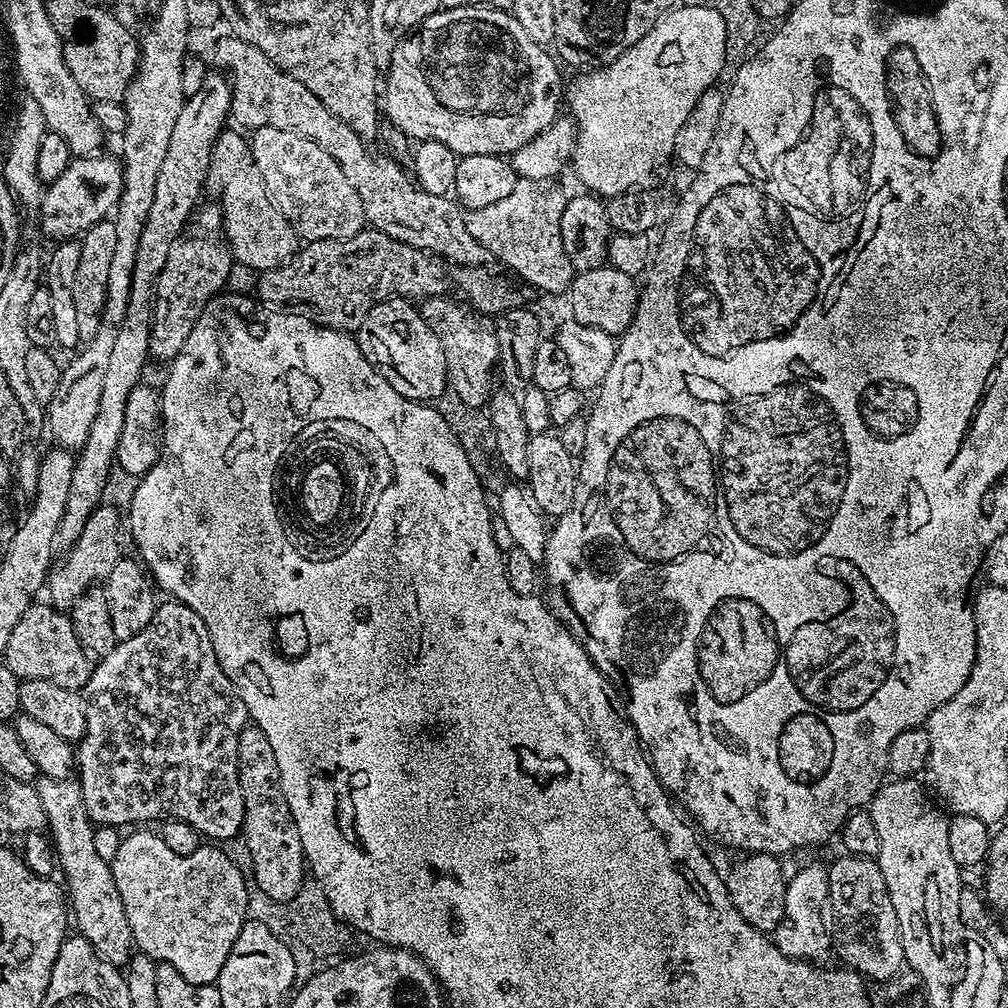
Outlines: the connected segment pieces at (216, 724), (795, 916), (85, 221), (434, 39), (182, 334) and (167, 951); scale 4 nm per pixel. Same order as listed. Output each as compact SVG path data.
M168 598L164 601L157 603L156 613L146 623L146 626L142 630L139 630L138 634L132 638L126 638L125 640L117 642L114 646L114 650L110 650L110 654L106 654L103 658L95 661L90 678L86 682L86 686L82 690L84 701L86 702L86 730L84 731L84 737L78 741L78 747L76 748L76 765L78 767L78 783L82 790L82 802L86 802L86 810L88 816L92 819L93 825L96 826L121 826L120 824L136 824L132 826L144 826L147 820L181 820L184 824L189 824L196 832L201 832L204 836L209 836L209 841L220 842L216 840L232 840L241 835L244 827L244 799L242 798L242 786L240 785L240 779L238 778L238 738L242 734L242 730L249 727L250 717L246 706L242 702L242 698L238 694L238 690L234 686L234 682L230 682L230 678L226 674L226 670L222 670L222 666L218 662L218 654L214 654L214 642L212 641L212 635L210 630L206 630L206 622L202 622L202 618L194 610L190 610L190 606L180 603L175 598Z
M821 865L802 868L789 877L786 890L786 910L772 937L784 954L798 960L818 962L831 951L831 933L824 913L828 898L828 873Z
M105 154L72 158L56 181L43 189L39 215L44 216L44 228L56 238L76 238L89 232L99 220L115 213L116 203L124 189L124 165Z
M472 2L465 3L463 8L441 7L440 11L430 14L422 23L413 28L407 36L401 40L400 44L392 51L388 64L388 93L382 96L382 112L385 117L392 119L392 124L396 128L401 128L408 136L413 136L413 141L437 140L450 150L456 152L457 157L469 156L470 154L494 154L505 158L511 157L513 152L518 151L530 138L542 134L556 121L562 112L562 80L560 84L560 68L556 65L554 57L548 53L549 49L542 44L536 44L533 39L522 30L521 23L518 22L511 11L485 6L479 8Z
M216 206L203 208L198 212L200 232L193 236L185 235L173 242L166 266L162 266L158 274L152 337L148 350L153 357L161 356L164 362L172 361L179 354L186 338L190 338L190 330L194 330L202 310L215 296L225 291L224 283L234 269L232 249L228 247L227 239L221 235L224 226L221 209Z
M148 830L133 831L136 832L133 836L125 835L118 846L118 854L110 862L114 886L118 886L135 947L154 961L174 966L186 982L215 984L222 962L226 962L230 946L234 946L234 938L238 938L250 912L249 881L246 876L244 881L239 866L226 853L219 852L216 849L219 847L196 848L189 856L179 856L162 837L144 831Z

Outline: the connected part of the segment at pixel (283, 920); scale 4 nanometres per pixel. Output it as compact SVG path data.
M315 882L305 883L294 900L277 900L272 908L253 907L251 919L270 926L270 930L290 950L294 958L297 981L307 981L319 972L336 968L346 959L343 936L345 929L337 920L326 894Z

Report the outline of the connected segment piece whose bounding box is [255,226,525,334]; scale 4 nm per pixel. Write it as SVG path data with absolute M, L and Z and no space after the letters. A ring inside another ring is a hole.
M368 226L365 227L363 232L354 234L350 238L342 238L341 240L313 240L305 243L303 247L297 251L296 255L291 256L285 264L280 264L277 268L271 268L270 270L259 273L258 279L260 279L260 281L256 284L257 293L255 292L255 295L258 297L261 304L270 308L276 308L279 312L298 314L302 318L306 318L310 322L314 322L323 328L355 334L359 332L362 322L366 322L366 314L370 314L370 310L373 306L382 303L383 300L391 300L393 298L407 298L412 302L420 302L424 300L425 297L448 296L451 294L453 297L466 302L468 308L470 308L473 312L479 315L488 315L493 317L499 316L500 313L505 312L507 308L519 308L525 303L523 294L520 293L519 290L507 280L507 278L509 279L507 275L504 275L505 277L495 276L494 273L488 271L492 270L489 270L487 267L471 268L465 264L453 264L445 259L445 257L436 255L435 252L430 252L426 248L415 248L414 246L407 244L404 240L398 240L396 237L391 236L389 232Z

